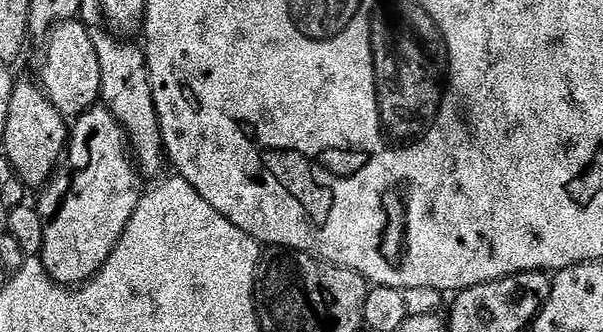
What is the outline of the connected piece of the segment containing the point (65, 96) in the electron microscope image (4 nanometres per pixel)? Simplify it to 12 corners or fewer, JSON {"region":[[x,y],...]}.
{"region":[[80,21],[50,28],[41,90],[64,117],[100,102],[101,65]]}

